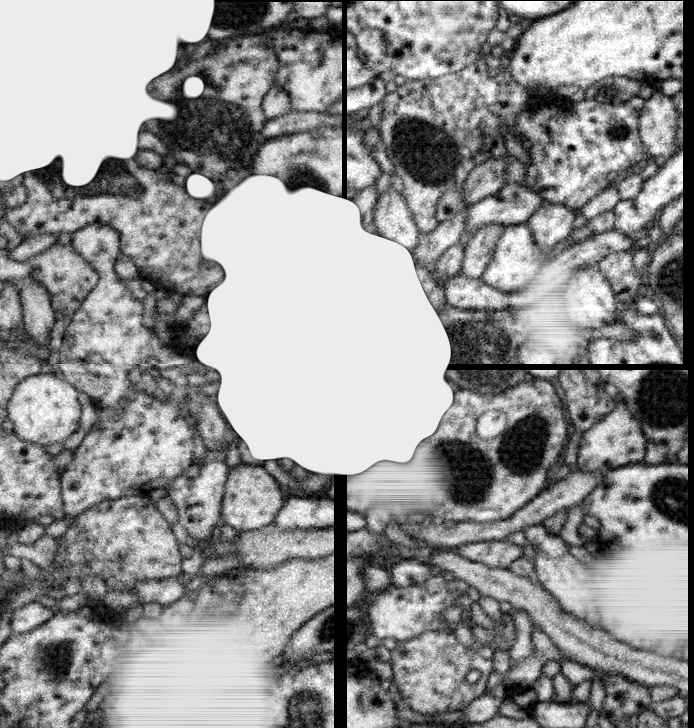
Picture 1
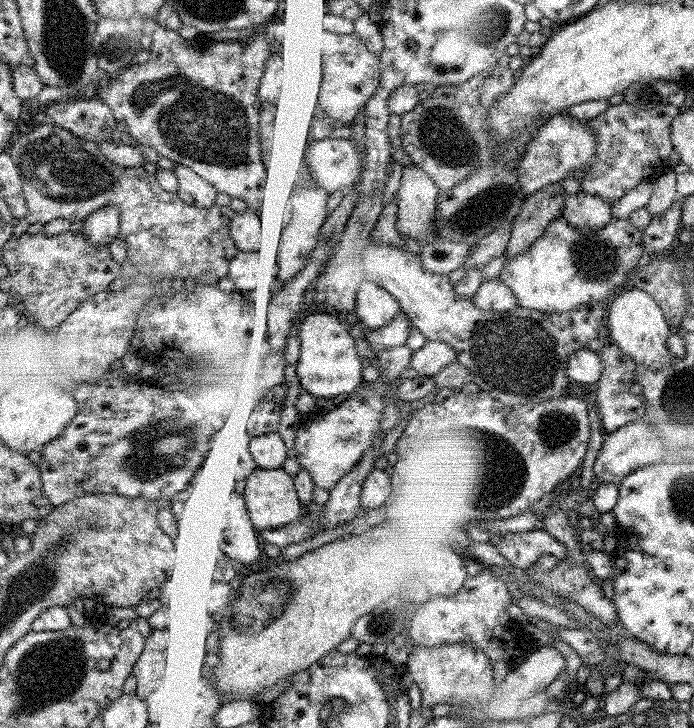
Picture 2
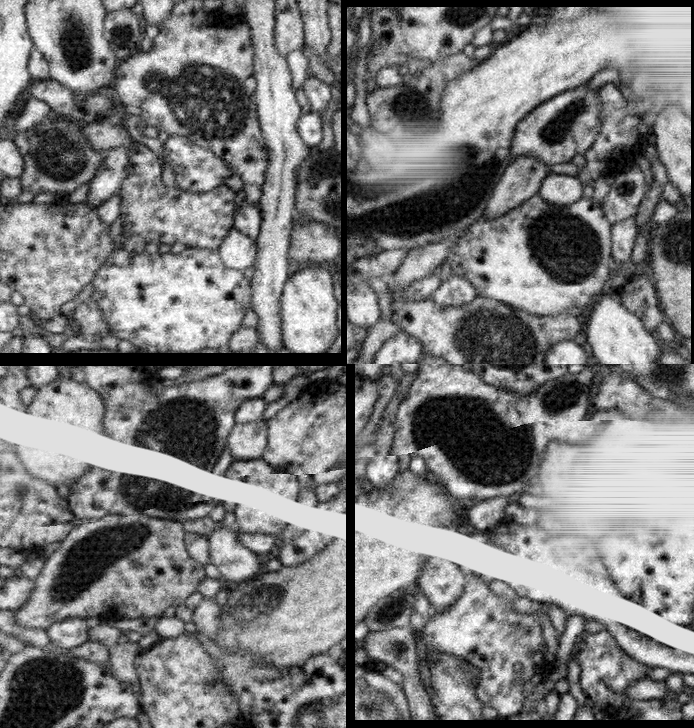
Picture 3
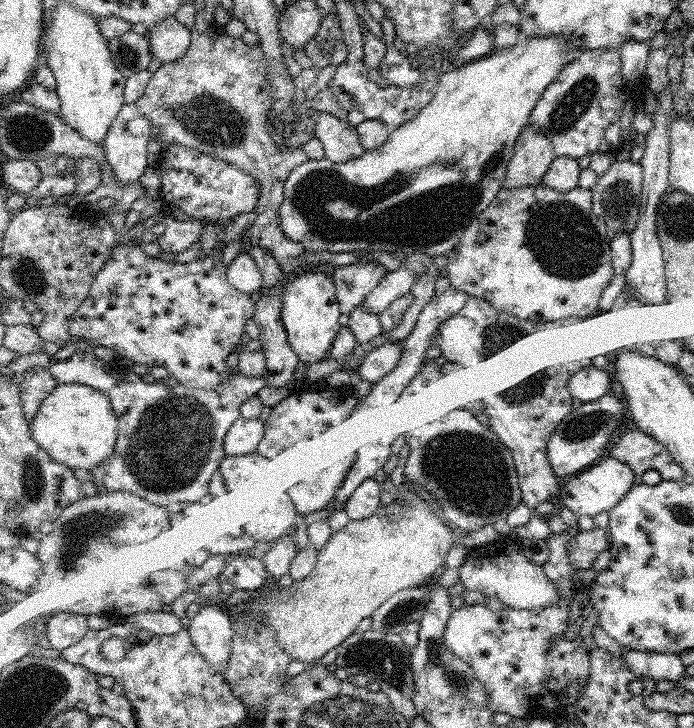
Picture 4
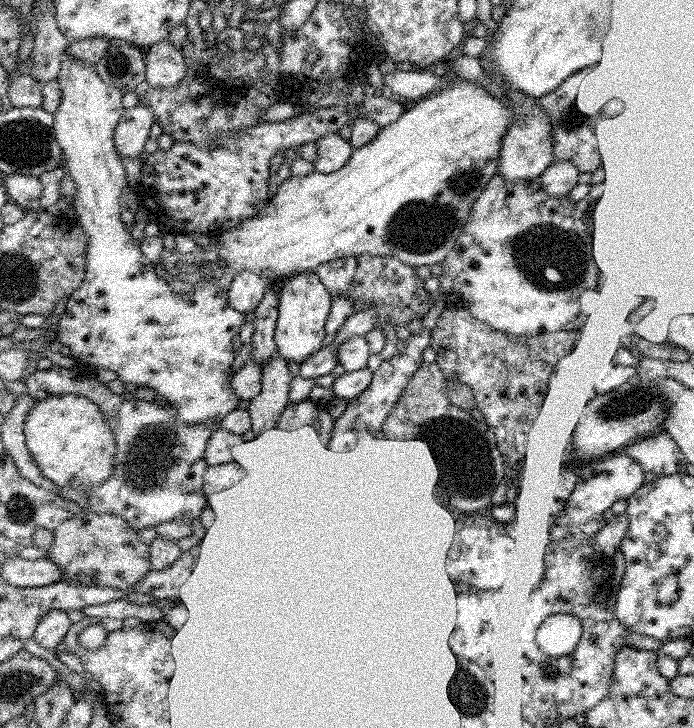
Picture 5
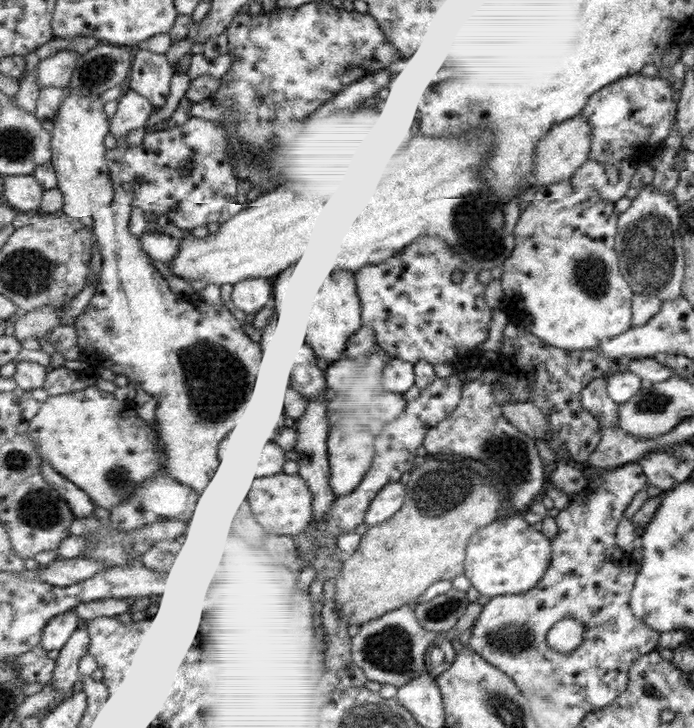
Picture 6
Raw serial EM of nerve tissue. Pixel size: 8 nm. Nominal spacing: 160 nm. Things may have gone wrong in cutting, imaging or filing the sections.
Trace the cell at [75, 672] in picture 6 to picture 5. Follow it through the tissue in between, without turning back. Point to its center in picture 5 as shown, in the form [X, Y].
[53, 709]

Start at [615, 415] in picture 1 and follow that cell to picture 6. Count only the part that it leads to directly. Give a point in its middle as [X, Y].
[589, 579]

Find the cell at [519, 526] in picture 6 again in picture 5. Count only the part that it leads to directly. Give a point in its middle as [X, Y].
[478, 550]

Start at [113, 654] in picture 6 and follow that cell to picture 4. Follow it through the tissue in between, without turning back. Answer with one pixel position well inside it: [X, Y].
[180, 700]

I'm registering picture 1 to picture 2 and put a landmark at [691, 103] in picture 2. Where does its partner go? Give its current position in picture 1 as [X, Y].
[666, 101]

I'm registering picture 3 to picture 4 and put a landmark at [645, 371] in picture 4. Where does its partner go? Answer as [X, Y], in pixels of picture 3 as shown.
[630, 348]

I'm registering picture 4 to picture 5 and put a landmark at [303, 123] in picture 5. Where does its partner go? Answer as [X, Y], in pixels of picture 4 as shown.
[314, 117]

